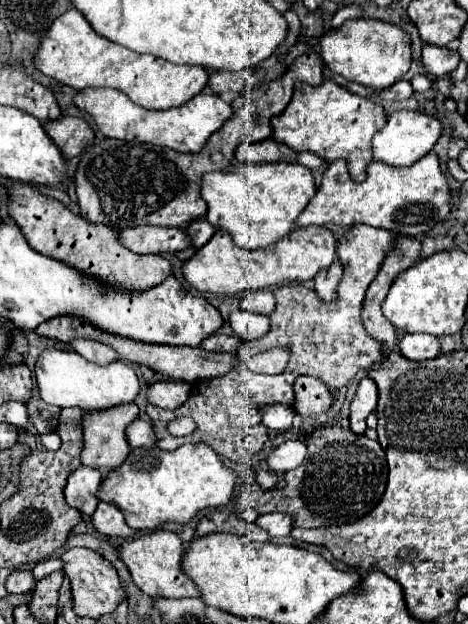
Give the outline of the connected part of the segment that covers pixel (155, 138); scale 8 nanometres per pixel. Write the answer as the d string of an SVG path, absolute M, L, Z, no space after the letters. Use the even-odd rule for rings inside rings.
M83 89L73 97L75 107L89 113L97 125L97 129L105 137L123 139L123 141L141 141L171 147L179 153L197 153L207 143L211 133L221 129L221 125L231 117L231 105L213 93L199 93L189 99L185 105L165 109L165 111L149 111L135 105L125 93L117 89Z

